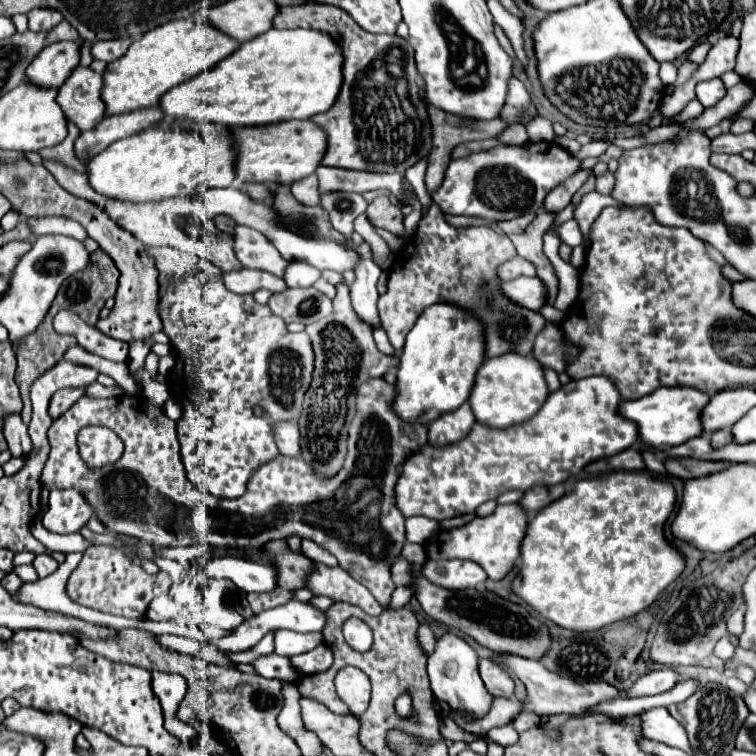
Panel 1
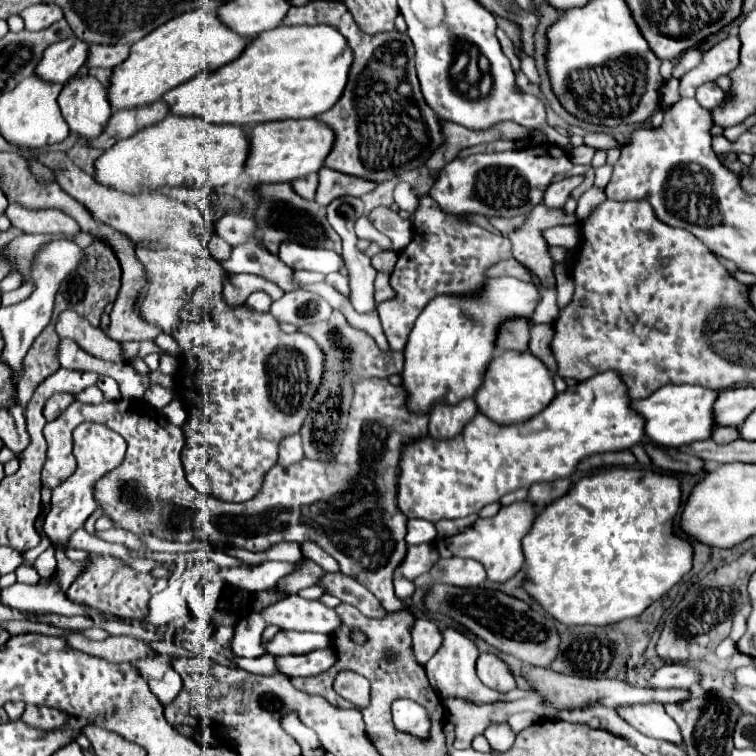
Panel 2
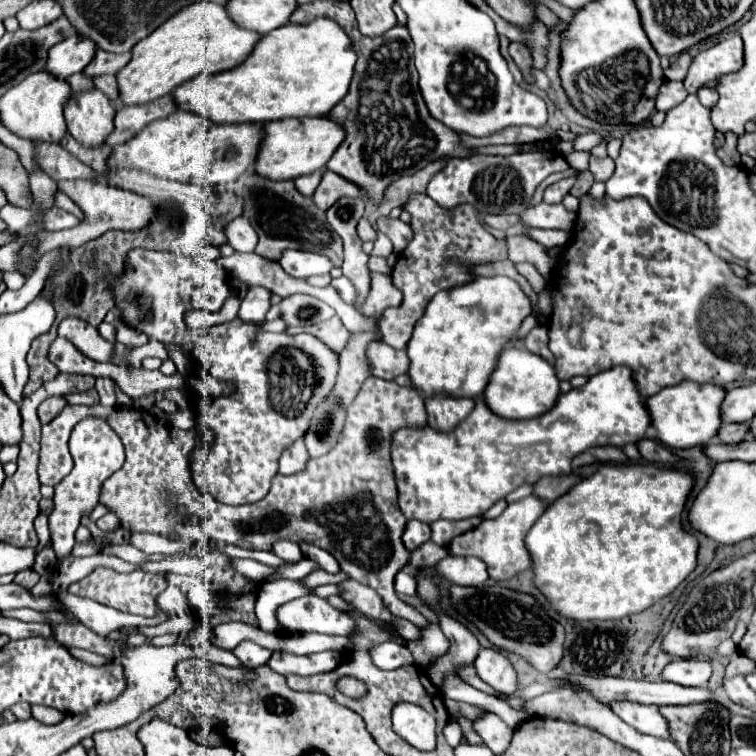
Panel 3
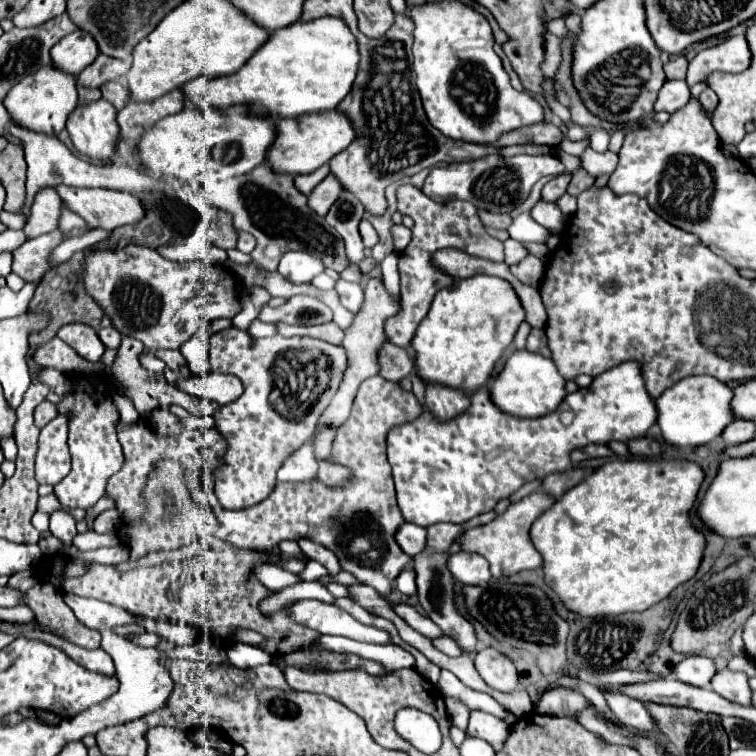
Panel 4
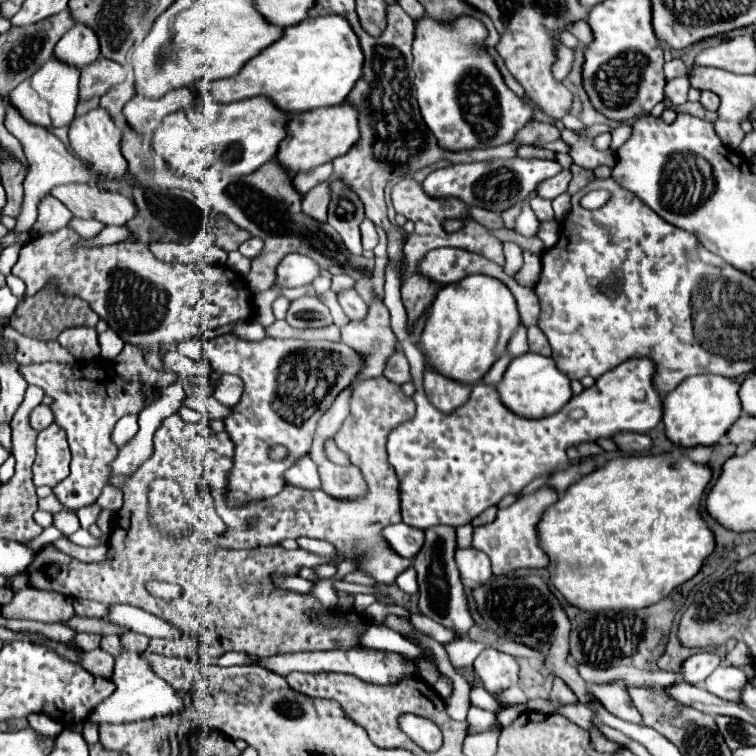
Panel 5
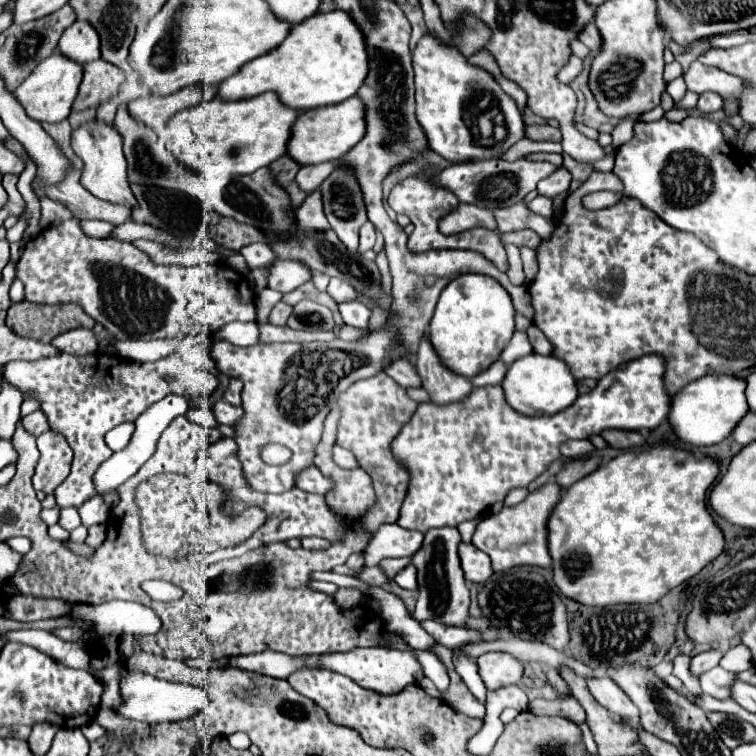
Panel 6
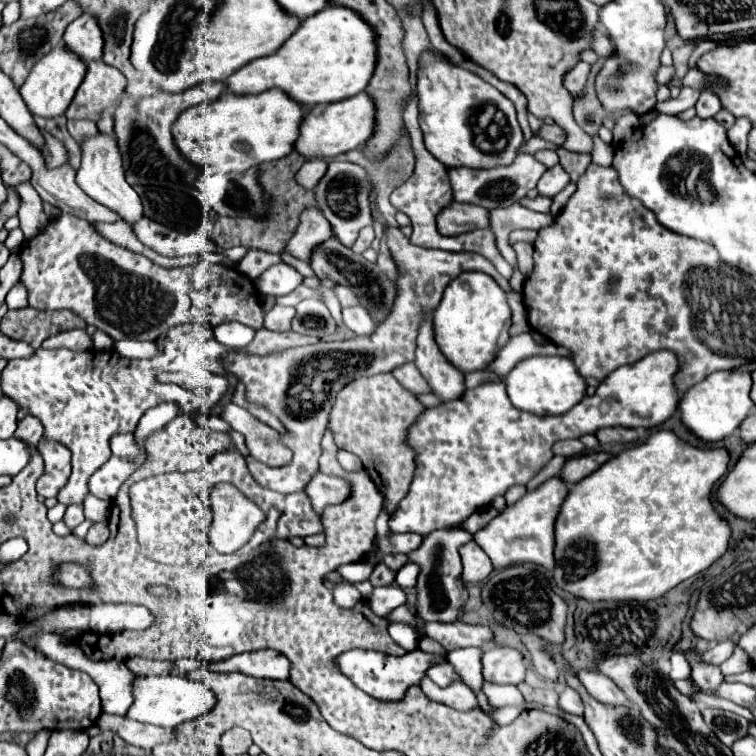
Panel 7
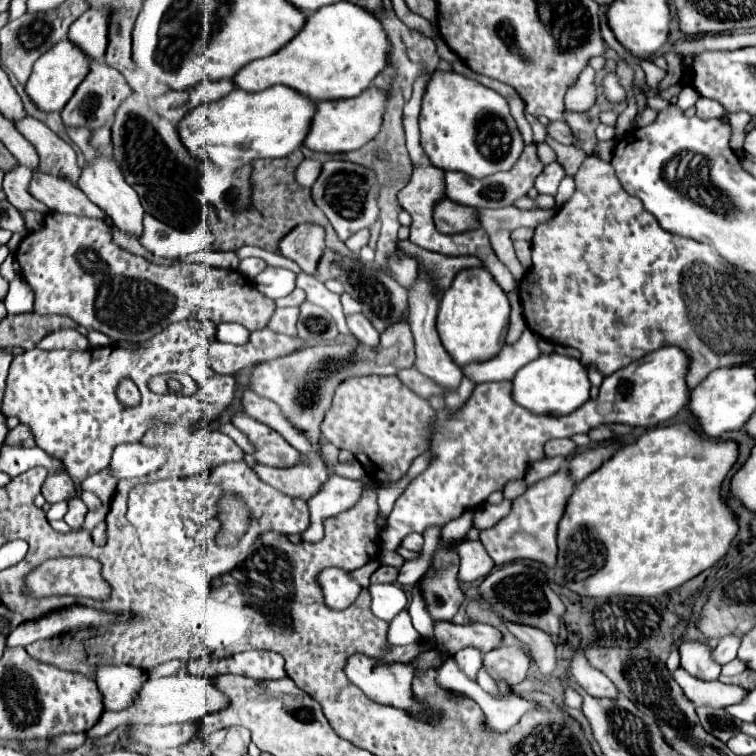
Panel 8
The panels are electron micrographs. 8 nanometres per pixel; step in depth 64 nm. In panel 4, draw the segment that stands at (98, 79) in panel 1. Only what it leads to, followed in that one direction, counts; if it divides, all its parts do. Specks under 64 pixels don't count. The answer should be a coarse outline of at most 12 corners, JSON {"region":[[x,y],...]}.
{"region":[[104,98],[78,106],[66,130],[78,154],[104,164],[120,126]]}

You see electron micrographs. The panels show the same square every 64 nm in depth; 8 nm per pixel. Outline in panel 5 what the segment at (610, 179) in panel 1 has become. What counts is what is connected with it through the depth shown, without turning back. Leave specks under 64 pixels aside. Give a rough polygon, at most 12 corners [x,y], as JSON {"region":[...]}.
{"region":[[562,130],[574,164],[594,170],[614,166],[612,150],[598,150],[592,138]]}

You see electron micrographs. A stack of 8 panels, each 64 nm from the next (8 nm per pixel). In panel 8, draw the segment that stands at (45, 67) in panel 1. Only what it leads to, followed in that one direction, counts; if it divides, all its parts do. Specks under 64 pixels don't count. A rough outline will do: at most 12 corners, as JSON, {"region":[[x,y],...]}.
{"region":[[88,8],[68,32],[92,60],[108,46],[110,8]]}

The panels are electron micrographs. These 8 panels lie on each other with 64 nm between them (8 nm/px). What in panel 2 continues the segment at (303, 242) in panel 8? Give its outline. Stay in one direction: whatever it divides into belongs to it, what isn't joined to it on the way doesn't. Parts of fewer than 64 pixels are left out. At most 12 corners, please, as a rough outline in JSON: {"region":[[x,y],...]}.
{"region":[[322,168],[316,202],[358,196],[376,188],[364,178]]}

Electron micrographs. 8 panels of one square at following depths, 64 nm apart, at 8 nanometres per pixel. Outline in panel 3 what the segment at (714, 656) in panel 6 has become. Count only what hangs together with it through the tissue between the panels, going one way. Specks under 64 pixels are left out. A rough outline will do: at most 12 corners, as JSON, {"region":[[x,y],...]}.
{"region":[[674,660],[662,680],[682,686],[706,686],[708,660]]}

